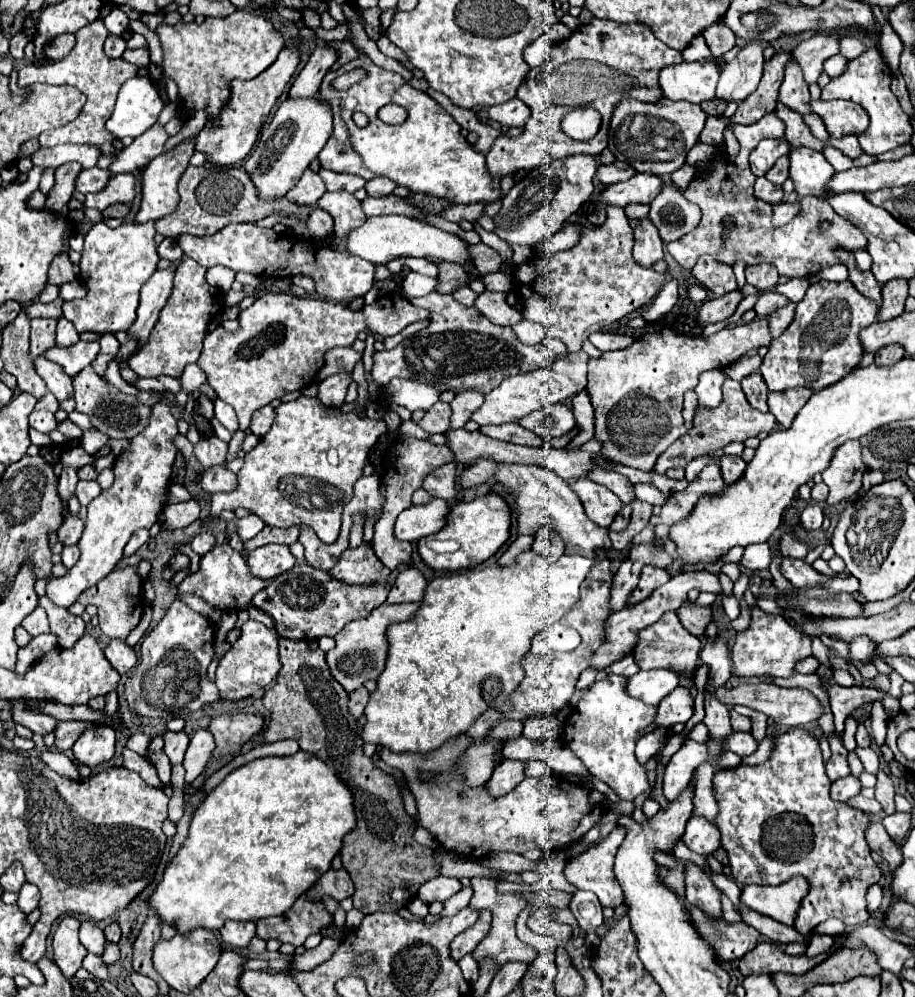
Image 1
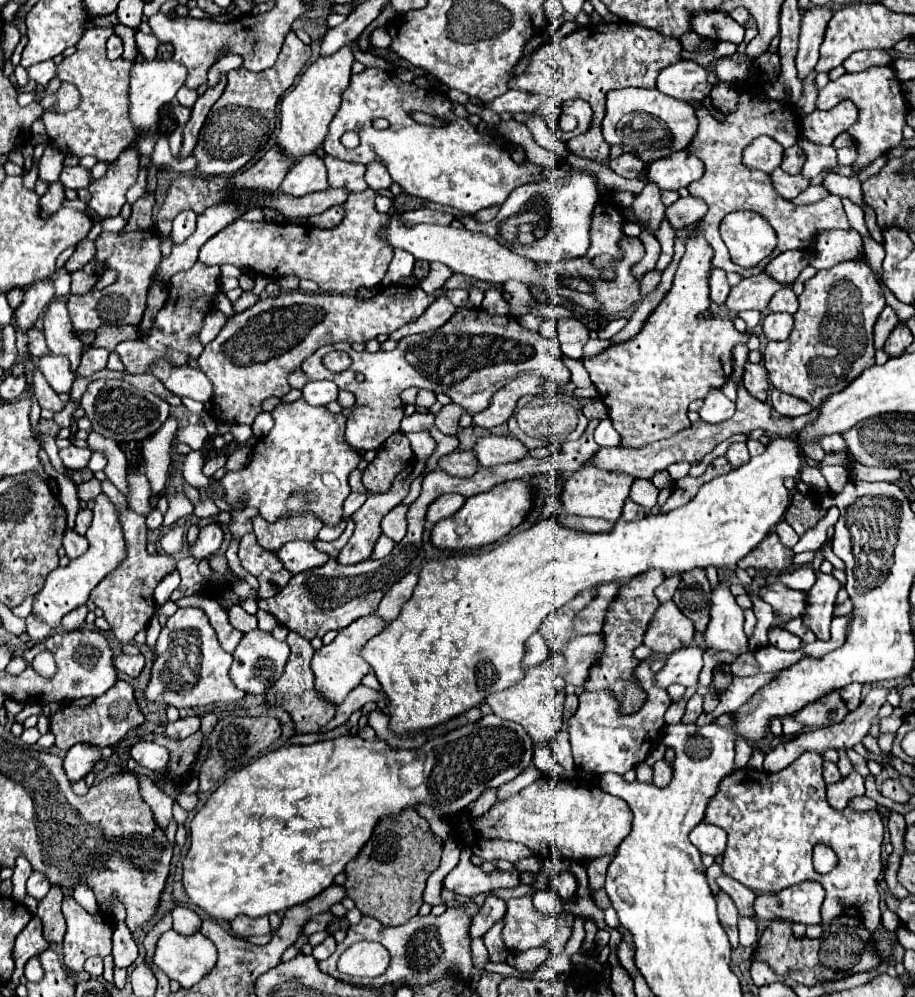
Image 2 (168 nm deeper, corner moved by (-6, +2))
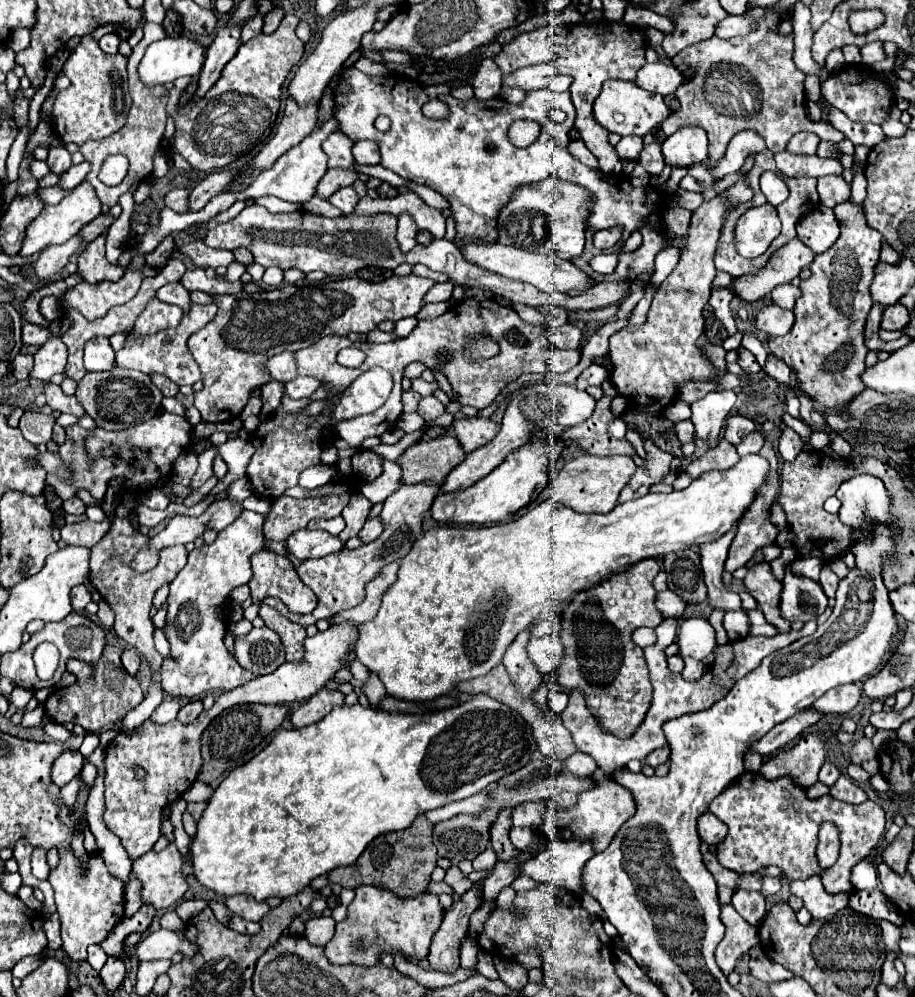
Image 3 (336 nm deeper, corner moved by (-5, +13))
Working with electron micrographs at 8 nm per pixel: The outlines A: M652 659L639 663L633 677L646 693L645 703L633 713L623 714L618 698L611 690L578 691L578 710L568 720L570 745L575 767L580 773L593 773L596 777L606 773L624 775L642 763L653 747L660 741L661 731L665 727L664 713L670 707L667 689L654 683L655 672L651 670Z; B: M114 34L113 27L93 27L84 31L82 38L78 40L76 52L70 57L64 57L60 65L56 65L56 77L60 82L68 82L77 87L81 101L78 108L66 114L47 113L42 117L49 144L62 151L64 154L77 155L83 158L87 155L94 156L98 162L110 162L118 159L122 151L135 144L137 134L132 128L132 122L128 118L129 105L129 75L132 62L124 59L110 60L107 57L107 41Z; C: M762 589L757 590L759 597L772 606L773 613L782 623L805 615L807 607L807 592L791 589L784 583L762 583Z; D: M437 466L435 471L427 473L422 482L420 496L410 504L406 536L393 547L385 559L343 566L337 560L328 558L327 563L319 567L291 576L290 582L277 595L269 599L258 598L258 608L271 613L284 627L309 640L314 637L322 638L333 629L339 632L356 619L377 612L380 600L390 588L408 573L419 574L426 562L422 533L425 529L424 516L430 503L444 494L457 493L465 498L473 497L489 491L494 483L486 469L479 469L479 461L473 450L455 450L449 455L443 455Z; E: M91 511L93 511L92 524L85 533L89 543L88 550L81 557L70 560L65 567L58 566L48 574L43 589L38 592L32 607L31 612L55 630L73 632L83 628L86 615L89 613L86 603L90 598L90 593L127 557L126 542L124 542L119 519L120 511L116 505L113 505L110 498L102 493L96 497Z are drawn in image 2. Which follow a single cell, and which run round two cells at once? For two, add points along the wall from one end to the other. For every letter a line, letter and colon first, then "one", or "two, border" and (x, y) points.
A: one
B: one
C: one
D: two, border (478, 468), (474, 474), (468, 477), (455, 476), (445, 470), (438, 469)
E: two, border (85, 605), (81, 604), (70, 610), (60, 620), (60, 628)

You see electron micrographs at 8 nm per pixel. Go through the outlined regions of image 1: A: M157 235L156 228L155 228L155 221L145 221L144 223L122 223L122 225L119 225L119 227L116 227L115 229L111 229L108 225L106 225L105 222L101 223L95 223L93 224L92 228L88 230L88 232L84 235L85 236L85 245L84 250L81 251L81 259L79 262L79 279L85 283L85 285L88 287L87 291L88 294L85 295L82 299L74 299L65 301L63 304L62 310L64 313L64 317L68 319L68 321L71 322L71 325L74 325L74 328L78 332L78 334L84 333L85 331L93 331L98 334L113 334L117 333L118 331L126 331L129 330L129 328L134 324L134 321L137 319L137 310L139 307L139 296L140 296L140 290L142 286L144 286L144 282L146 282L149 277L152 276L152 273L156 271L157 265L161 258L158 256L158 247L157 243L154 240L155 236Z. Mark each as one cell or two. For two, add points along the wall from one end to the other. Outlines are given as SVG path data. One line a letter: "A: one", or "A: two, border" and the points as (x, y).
A: one

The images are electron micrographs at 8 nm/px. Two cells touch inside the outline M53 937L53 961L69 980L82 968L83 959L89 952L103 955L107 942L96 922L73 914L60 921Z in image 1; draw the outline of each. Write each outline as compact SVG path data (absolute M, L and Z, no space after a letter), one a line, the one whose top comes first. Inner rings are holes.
M78 915L64 917L52 939L53 961L65 979L69 980L82 968L83 959L89 953L79 941L81 922L82 919Z
M82 919L79 928L79 941L84 945L84 948L93 955L101 956L104 953L104 946L106 945L105 936L96 924L89 919Z

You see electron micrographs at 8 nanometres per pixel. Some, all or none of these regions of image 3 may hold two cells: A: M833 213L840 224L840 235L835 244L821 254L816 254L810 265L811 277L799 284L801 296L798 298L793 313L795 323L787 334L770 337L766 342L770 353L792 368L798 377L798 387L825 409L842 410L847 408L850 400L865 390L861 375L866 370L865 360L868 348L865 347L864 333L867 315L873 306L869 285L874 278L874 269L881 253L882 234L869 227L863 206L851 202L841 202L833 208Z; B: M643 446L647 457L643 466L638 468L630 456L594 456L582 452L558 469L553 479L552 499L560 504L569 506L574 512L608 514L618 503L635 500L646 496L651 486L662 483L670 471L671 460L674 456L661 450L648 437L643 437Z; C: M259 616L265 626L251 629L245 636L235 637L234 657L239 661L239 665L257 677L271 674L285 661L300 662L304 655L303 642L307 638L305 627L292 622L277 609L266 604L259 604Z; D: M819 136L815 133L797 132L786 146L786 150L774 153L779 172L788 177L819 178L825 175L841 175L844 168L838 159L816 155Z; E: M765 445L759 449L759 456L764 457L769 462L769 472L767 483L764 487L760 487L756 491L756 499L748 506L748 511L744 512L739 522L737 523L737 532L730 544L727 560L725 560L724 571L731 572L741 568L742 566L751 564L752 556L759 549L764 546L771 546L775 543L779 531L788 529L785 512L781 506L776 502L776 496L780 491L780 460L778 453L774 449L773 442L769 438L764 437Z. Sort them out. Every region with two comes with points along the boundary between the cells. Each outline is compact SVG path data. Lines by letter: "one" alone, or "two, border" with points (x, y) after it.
A: one
B: two, border (637, 467), (620, 490), (617, 498), (618, 502)
C: two, border (265, 625), (270, 627), (279, 636), (286, 660)
D: two, border (786, 150), (793, 153), (815, 154)
E: two, border (775, 500), (771, 504), (769, 518), (780, 530)

